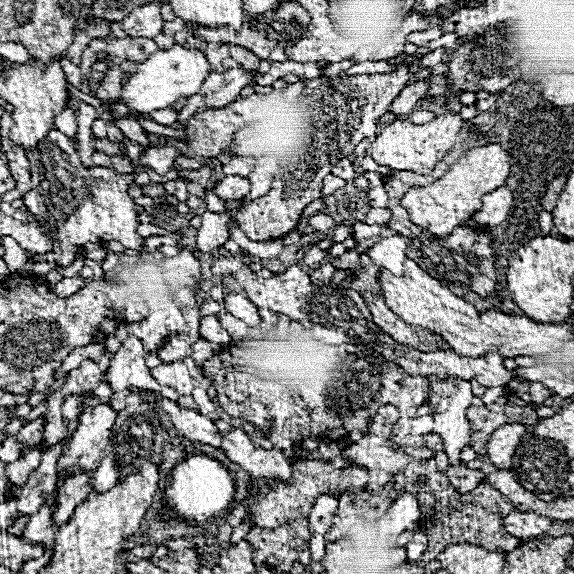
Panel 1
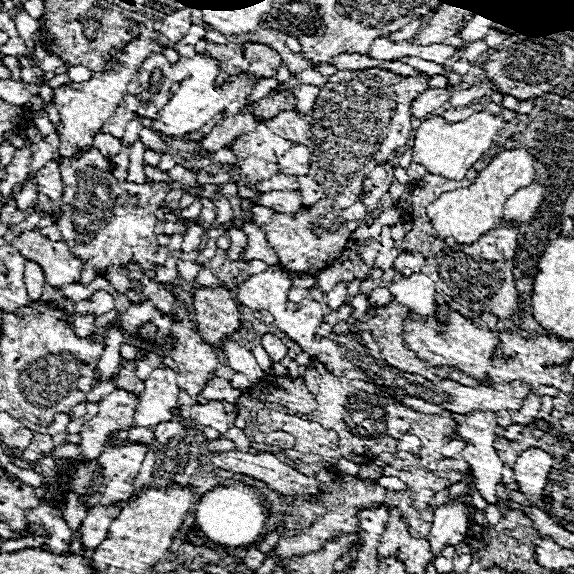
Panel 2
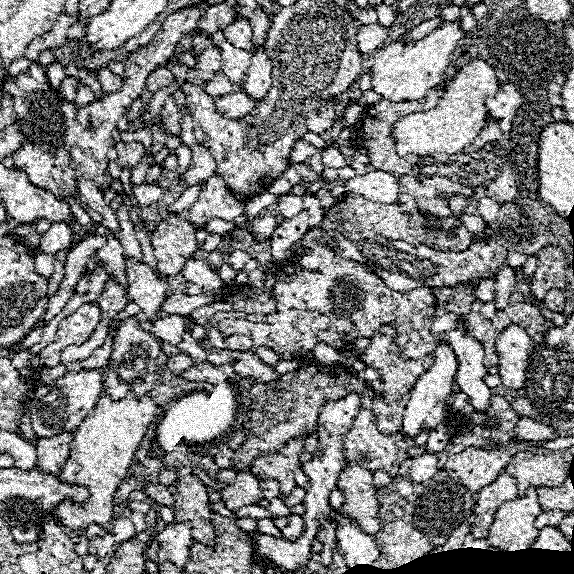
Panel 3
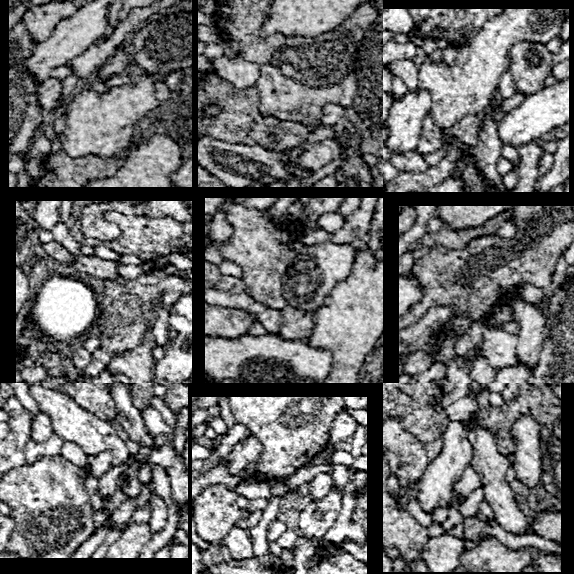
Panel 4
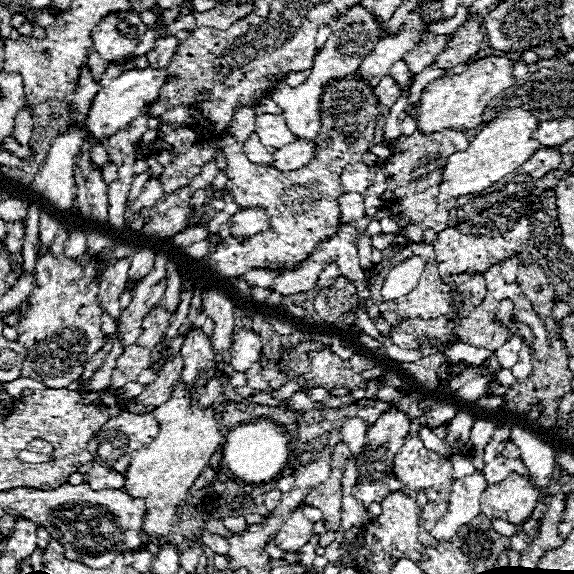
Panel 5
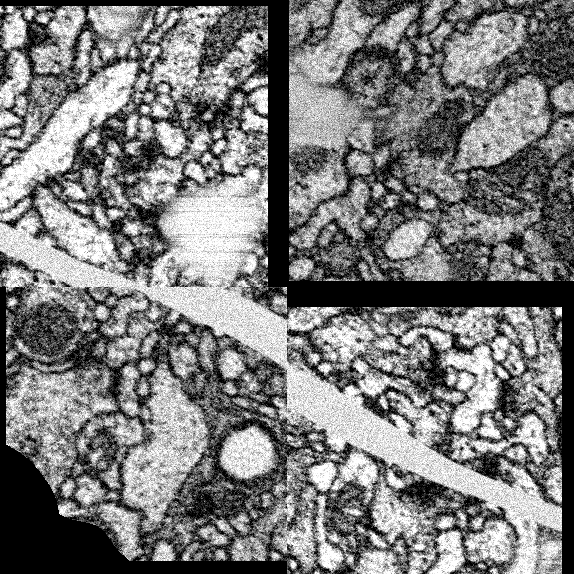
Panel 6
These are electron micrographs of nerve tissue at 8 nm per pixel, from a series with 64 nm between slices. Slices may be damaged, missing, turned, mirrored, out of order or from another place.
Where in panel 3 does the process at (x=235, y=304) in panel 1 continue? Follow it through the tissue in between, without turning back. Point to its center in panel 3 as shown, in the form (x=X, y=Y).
(x=237, y=260)

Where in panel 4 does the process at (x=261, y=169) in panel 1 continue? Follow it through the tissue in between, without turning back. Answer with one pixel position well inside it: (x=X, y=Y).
(x=532, y=320)

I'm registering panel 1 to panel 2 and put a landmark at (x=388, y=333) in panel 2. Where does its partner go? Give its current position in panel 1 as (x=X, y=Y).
(x=374, y=294)

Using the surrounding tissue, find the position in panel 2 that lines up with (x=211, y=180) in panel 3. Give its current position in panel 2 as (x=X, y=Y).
(x=263, y=263)

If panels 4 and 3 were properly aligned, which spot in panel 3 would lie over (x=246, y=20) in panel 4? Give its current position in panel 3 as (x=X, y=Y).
(x=379, y=143)

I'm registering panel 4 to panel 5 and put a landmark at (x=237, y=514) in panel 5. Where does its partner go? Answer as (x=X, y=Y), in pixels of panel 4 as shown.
(x=46, y=367)

